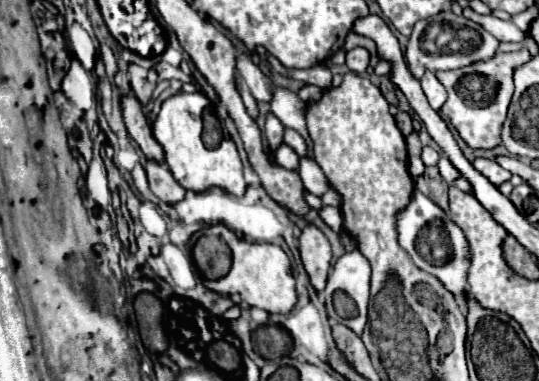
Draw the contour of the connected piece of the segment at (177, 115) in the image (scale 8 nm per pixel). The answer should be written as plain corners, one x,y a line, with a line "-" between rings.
176,93
162,103
162,109
152,125
156,141
162,145
166,153
166,163
174,175
174,179
192,191
204,191
208,187
220,187
230,195
242,197
246,191
246,181
242,173
242,161
236,149
236,143
226,137
222,139
220,147
206,149
202,143
203,122
200,113
209,107
210,101
202,93

